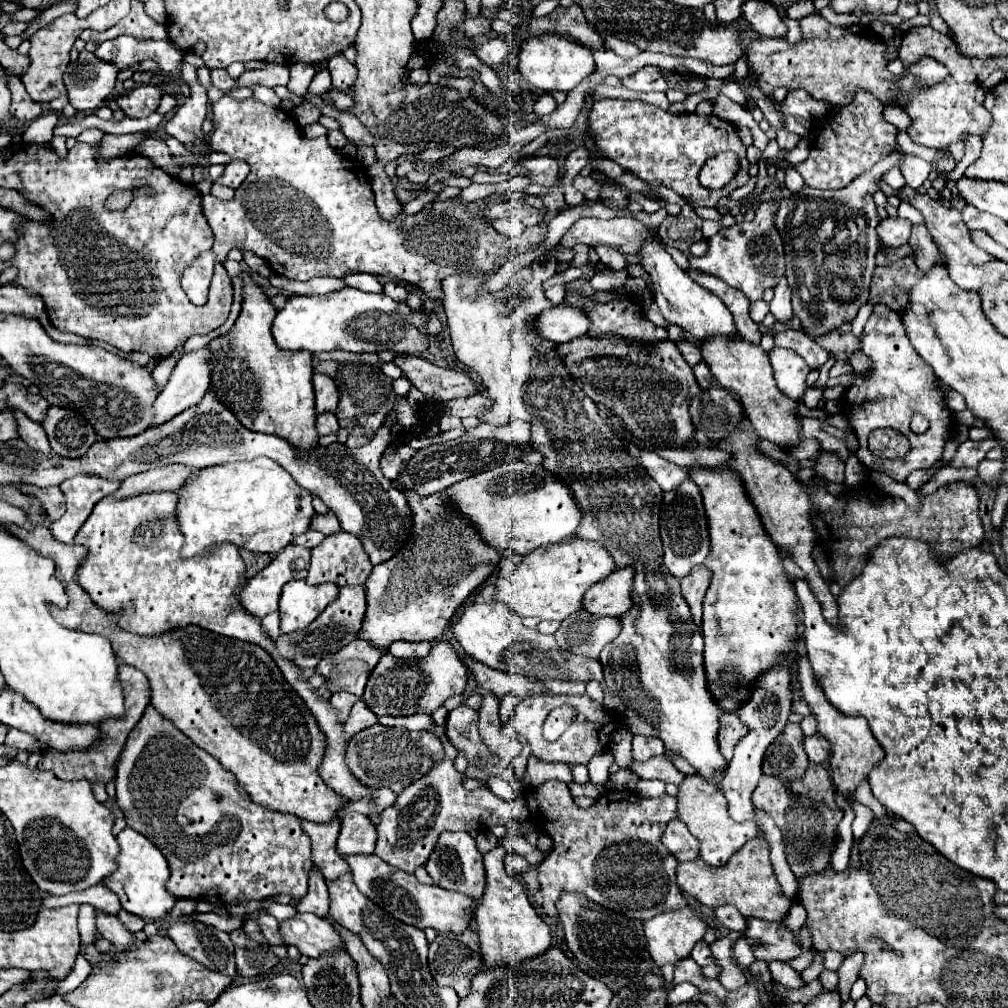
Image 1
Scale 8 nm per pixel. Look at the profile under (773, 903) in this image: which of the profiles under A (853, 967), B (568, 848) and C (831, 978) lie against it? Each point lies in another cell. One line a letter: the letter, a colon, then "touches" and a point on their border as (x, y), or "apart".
A: apart
B: touches (678, 885)
C: apart

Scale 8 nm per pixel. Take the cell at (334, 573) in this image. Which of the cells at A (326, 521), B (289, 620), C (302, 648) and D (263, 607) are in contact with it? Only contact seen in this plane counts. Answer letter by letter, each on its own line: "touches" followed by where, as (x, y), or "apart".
A: touches (333, 533)
B: touches (321, 584)
C: touches (351, 585)
D: touches (309, 564)

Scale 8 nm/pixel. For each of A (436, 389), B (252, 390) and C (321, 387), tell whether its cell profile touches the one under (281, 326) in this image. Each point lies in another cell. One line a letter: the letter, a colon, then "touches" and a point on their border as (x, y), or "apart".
A: touches (407, 354)
B: touches (277, 344)
C: apart

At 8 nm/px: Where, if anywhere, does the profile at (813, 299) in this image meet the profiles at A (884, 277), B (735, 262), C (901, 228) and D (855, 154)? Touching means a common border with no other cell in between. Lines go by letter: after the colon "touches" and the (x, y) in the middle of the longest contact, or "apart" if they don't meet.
A: touches (869, 284)
B: touches (782, 240)
C: touches (877, 234)
D: touches (850, 181)

